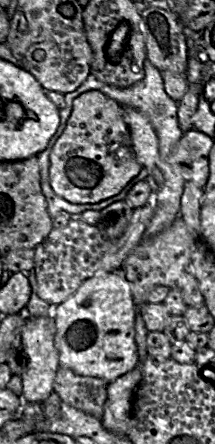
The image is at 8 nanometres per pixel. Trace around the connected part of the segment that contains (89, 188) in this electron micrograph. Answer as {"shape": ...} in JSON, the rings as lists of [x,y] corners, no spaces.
{"shape":[[[89,90],[76,97],[66,127],[50,153],[49,177],[55,193],[73,204],[95,204],[118,194],[142,168],[124,120],[123,106],[97,90]]]}

